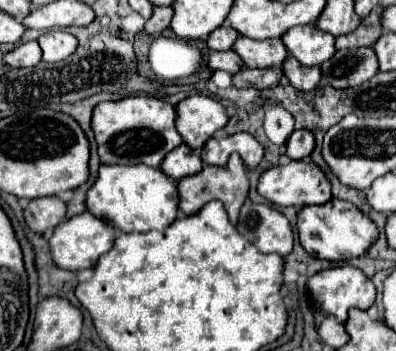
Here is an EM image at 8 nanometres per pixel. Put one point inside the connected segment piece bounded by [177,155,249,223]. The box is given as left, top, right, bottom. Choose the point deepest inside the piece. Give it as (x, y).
(229, 184)

